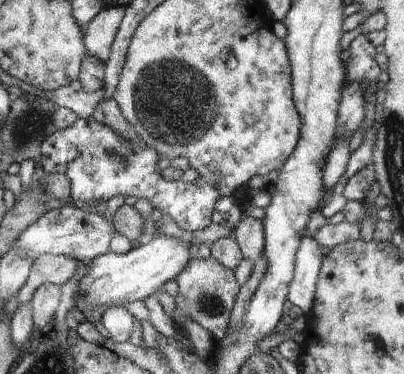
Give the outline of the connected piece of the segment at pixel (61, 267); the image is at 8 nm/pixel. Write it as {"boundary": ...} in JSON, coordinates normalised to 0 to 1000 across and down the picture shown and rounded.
{"boundary":[[[101,682],[87,687],[79,711],[77,741],[59,767],[52,767],[50,783],[42,789],[42,821],[72,816],[87,778],[101,762],[131,757],[153,765],[168,754],[191,725],[193,698],[181,690],[166,690],[151,682]]]}

